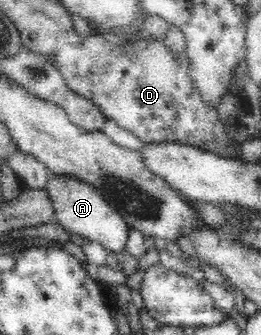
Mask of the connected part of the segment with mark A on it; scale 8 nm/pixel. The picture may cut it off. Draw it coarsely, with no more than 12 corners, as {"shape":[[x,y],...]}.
{"shape":[[49,172],[67,232],[126,249],[130,225],[93,186]]}

